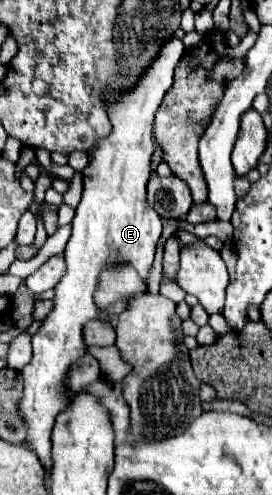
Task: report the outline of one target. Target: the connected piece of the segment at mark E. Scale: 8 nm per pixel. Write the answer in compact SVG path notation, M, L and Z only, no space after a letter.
M175 37L159 53L159 61L151 65L151 73L139 81L139 89L133 89L127 97L107 97L111 105L113 131L95 149L91 149L91 161L83 169L83 197L77 205L73 219L73 233L65 247L67 271L55 287L53 311L43 319L43 325L33 335L33 359L21 371L25 387L19 399L19 417L27 425L25 445L39 457L45 473L51 473L51 431L55 417L67 409L73 393L67 387L69 371L75 363L87 355L83 341L83 325L91 319L101 319L103 309L95 303L99 289L99 275L115 265L133 267L147 285L157 241L161 237L161 217L147 205L145 191L151 175L151 155L155 151L153 121L155 113L173 85L173 71L185 53L185 45Z

